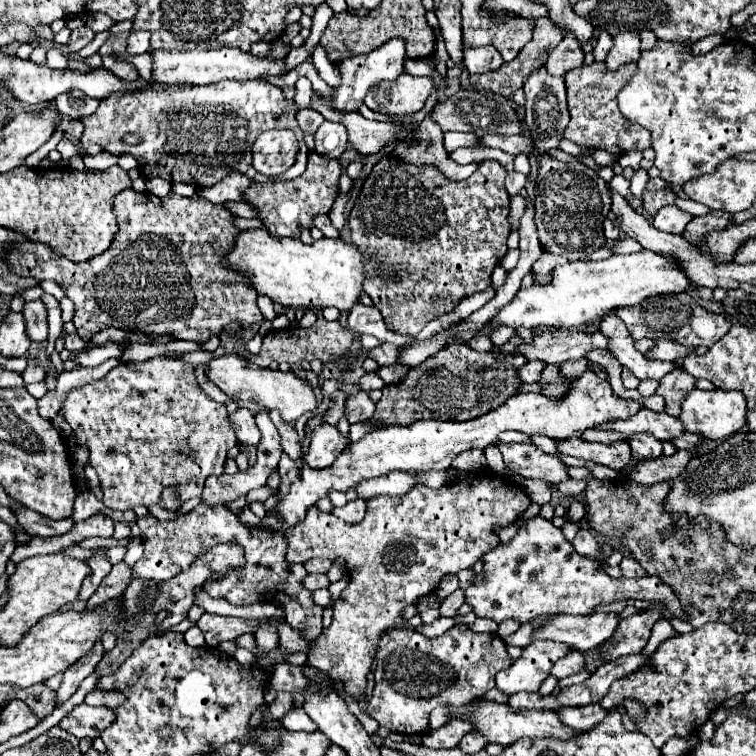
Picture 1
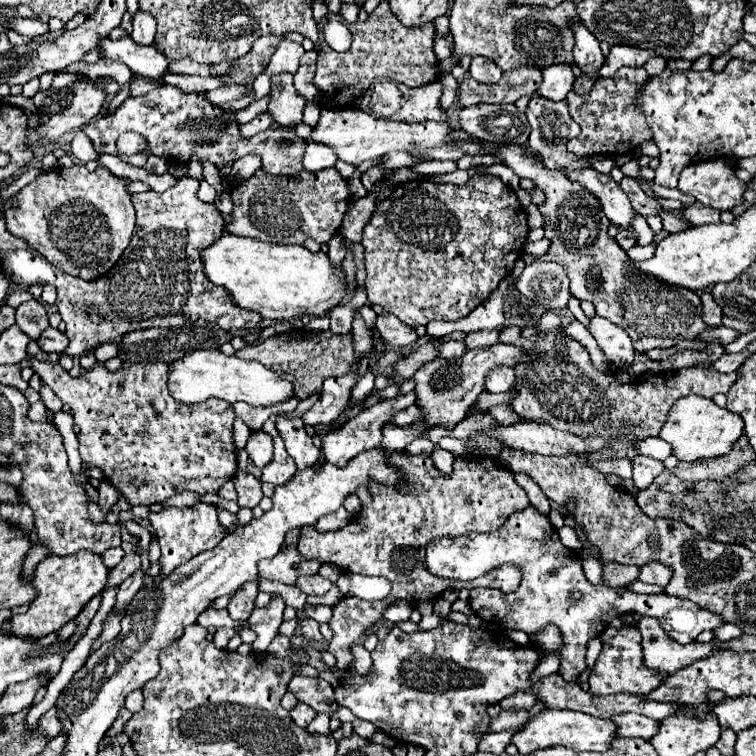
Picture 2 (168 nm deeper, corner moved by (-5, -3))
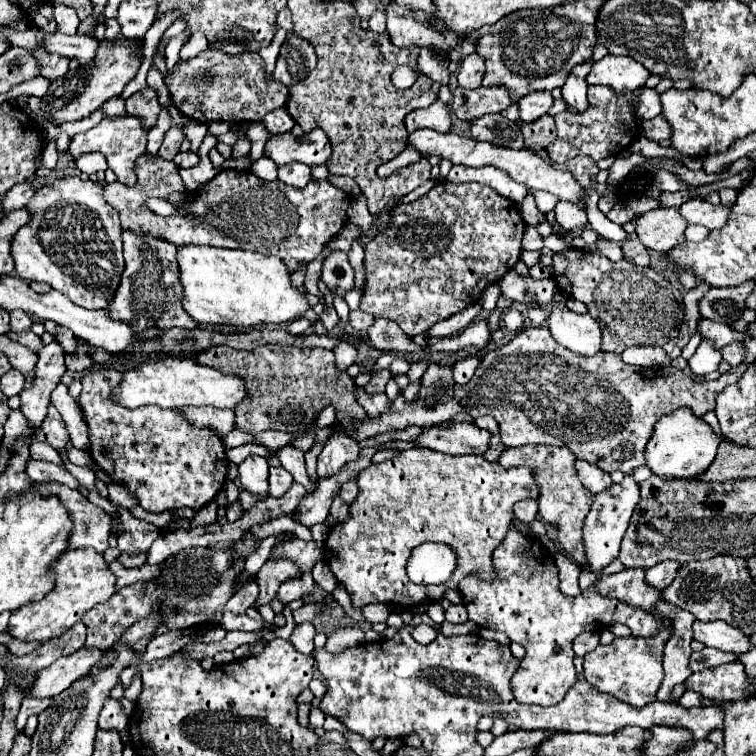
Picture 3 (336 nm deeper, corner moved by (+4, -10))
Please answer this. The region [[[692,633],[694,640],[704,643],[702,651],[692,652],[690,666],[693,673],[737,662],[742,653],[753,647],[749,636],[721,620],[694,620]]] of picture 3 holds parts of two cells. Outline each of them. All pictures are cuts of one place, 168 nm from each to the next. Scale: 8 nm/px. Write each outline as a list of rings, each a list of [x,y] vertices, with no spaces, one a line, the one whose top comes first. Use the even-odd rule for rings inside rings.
[[[694,620],[692,633],[694,640],[701,641],[704,646],[715,647],[722,651],[742,654],[753,647],[749,636],[721,620],[710,622]]]
[[[704,646],[702,651],[692,652],[691,671],[693,673],[703,671],[718,665],[737,662],[741,658],[741,654],[737,652],[722,651],[715,647]]]

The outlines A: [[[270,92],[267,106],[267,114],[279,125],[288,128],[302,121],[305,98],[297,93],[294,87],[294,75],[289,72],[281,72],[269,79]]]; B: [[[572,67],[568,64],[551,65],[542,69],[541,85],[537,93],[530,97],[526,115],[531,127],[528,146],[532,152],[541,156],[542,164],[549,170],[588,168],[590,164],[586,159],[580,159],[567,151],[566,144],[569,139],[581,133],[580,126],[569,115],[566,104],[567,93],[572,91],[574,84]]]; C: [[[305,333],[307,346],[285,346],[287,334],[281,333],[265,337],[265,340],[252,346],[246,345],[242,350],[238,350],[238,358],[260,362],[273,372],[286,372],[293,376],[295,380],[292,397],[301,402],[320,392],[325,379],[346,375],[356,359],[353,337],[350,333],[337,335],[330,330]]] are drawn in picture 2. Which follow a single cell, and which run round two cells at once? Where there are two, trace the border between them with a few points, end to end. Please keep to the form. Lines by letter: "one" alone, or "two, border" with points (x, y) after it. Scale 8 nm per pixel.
A: one
B: two, border (536, 93), (553, 101), (565, 100)
C: one

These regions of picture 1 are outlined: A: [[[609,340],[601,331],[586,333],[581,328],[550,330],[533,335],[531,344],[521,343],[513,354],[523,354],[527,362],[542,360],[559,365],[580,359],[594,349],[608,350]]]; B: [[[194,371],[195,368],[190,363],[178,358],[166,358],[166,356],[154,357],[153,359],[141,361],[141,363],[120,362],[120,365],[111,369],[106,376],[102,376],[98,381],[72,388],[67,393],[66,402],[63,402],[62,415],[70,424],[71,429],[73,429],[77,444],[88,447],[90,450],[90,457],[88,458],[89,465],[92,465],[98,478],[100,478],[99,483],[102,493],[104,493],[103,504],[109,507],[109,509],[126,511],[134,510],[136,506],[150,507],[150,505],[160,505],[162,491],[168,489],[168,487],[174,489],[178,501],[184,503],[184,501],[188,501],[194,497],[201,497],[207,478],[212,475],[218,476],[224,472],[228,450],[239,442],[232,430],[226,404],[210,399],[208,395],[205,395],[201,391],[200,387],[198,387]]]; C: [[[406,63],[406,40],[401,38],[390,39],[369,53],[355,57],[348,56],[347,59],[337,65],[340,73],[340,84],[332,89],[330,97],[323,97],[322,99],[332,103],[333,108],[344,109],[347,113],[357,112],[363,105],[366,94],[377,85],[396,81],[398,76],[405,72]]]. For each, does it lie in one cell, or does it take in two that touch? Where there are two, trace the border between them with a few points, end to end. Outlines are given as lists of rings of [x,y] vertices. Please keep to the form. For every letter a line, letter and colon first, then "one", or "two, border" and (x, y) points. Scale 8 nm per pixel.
A: one
B: one
C: one

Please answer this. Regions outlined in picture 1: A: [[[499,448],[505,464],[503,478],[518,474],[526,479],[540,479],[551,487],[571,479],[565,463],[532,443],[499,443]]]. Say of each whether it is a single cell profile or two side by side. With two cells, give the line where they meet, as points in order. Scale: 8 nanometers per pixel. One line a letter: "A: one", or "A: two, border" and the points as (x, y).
A: one

